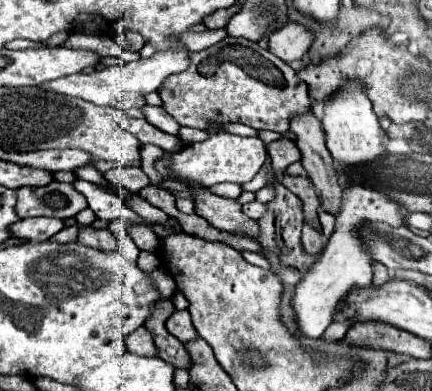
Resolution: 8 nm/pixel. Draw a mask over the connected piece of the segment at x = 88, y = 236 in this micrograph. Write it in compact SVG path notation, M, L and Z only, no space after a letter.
M79 226L77 242L85 244L85 246L91 246L91 248L97 248L97 250L107 250L107 252L119 250L117 240L115 240L115 236L111 234L109 228L97 230L93 226Z

